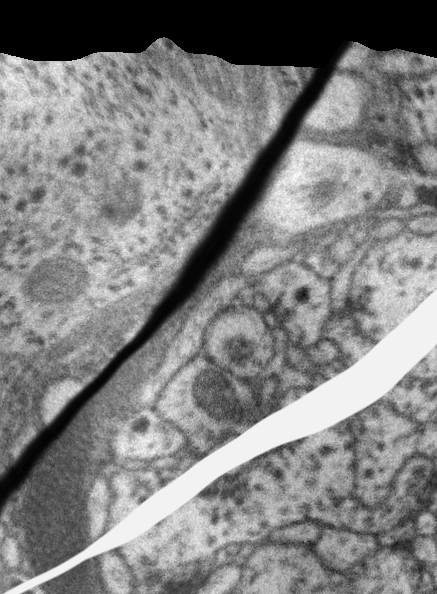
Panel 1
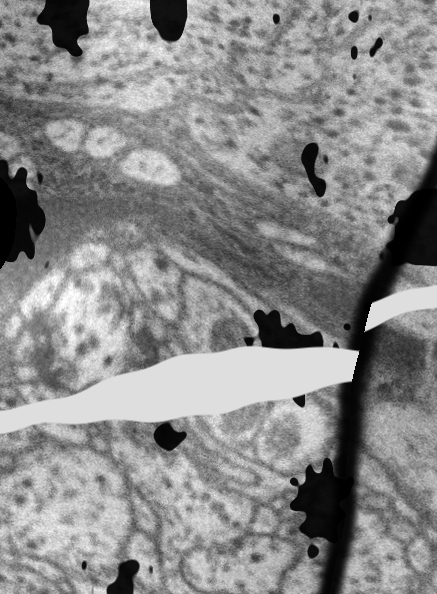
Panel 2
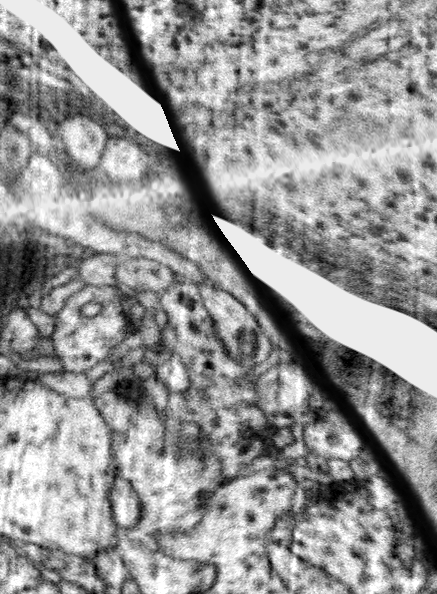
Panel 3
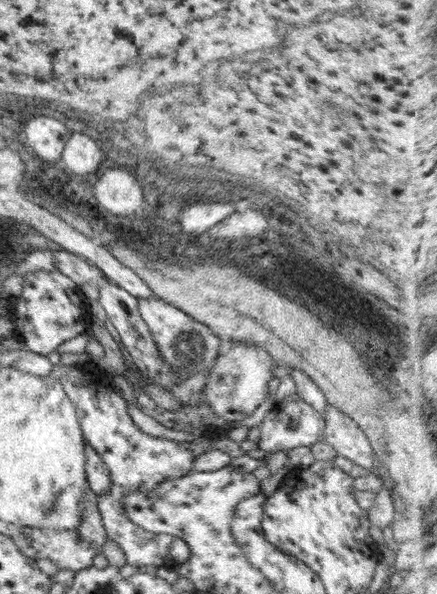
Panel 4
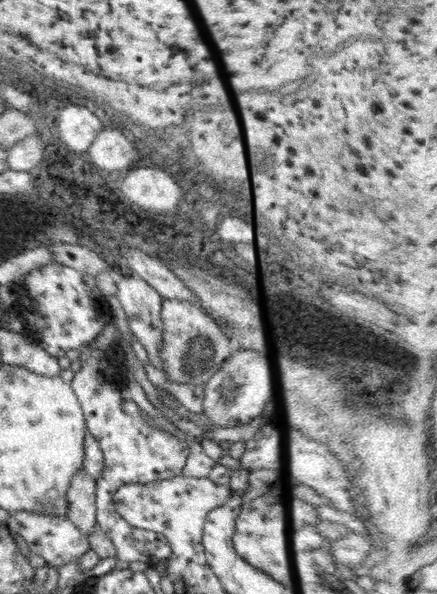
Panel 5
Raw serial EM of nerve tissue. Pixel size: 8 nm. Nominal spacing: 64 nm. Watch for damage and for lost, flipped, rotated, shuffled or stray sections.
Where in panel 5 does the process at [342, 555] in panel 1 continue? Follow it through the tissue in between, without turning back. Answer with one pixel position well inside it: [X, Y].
[81, 497]

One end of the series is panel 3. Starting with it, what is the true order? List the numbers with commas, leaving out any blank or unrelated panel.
3, 4, 5, 2, 1

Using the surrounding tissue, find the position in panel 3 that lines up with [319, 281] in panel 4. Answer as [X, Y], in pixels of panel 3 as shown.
[323, 351]

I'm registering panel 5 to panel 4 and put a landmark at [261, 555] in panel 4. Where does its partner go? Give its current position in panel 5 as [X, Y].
[228, 569]

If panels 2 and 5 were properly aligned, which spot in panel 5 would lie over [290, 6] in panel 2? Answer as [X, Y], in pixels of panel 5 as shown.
[290, 3]

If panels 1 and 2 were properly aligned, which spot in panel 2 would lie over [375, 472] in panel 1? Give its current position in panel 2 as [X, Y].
[217, 566]

